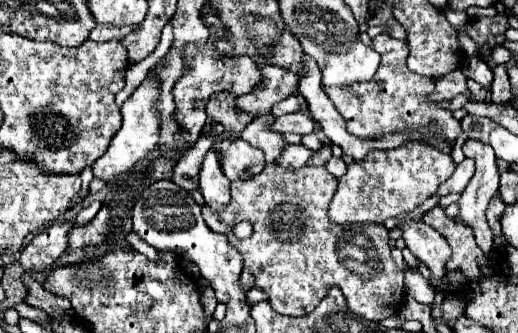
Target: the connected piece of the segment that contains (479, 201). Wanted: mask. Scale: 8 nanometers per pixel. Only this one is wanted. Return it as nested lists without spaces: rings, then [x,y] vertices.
[[[467,140],[463,144],[463,152],[465,152],[465,156],[475,158],[477,172],[471,178],[471,182],[467,184],[467,188],[461,194],[461,200],[457,204],[461,210],[461,218],[475,232],[477,246],[481,250],[487,250],[487,254],[491,254],[493,234],[491,234],[491,228],[487,226],[485,210],[487,210],[489,200],[497,194],[497,188],[499,188],[495,152],[491,150],[491,146],[483,144],[483,142],[475,142],[475,140]]]

